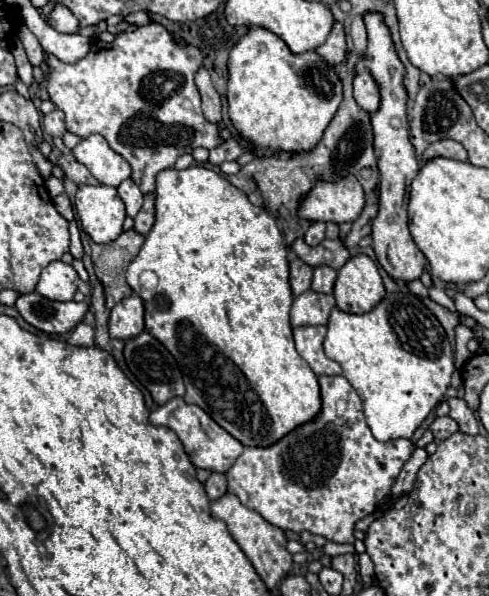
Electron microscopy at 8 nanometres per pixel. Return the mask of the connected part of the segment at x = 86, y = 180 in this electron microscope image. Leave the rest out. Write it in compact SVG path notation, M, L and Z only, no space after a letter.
M61 156L61 158L57 160L57 164L63 168L65 176L71 178L75 184L99 184L99 182L91 176L91 172L89 172L83 164L79 164L77 160L65 160L65 158Z

